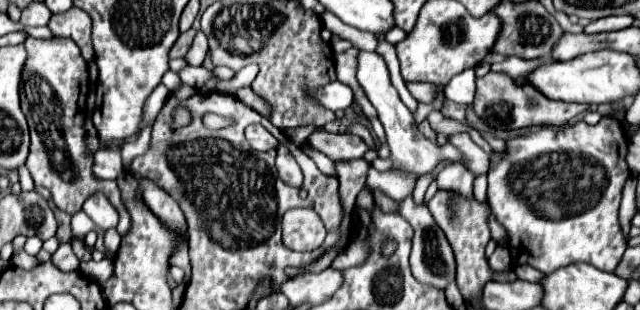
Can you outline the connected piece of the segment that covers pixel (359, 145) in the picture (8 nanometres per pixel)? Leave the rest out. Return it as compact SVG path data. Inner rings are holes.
M317 129L313 135L309 135L309 145L325 153L331 161L341 159L359 159L369 151L369 145L355 135L343 135L343 133L327 133L325 129Z

